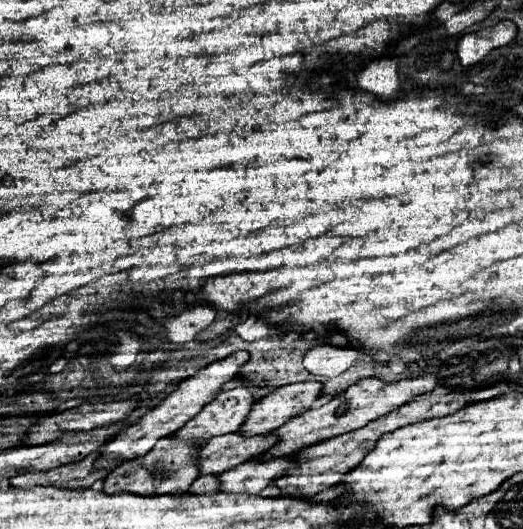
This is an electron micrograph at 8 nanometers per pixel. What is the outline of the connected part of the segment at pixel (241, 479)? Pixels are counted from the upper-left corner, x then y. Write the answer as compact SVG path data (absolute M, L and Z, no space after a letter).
M292 458L250 460L248 464L240 464L240 468L232 468L218 476L220 492L244 492L246 490L248 494L260 494L292 464L294 464Z

